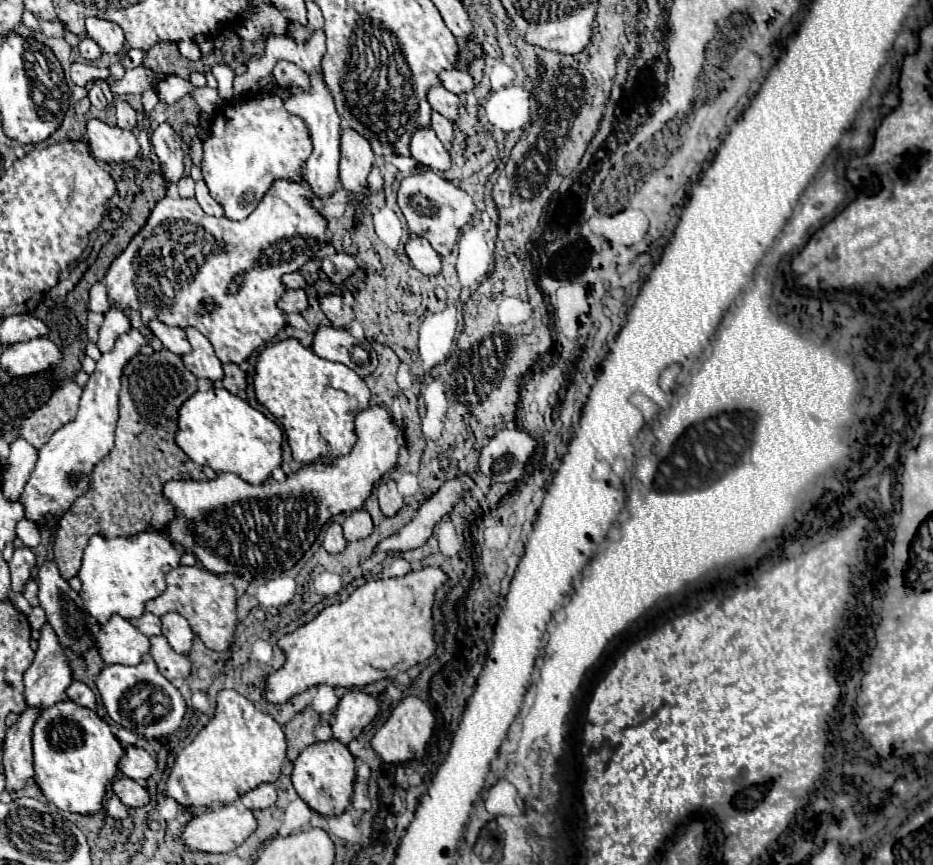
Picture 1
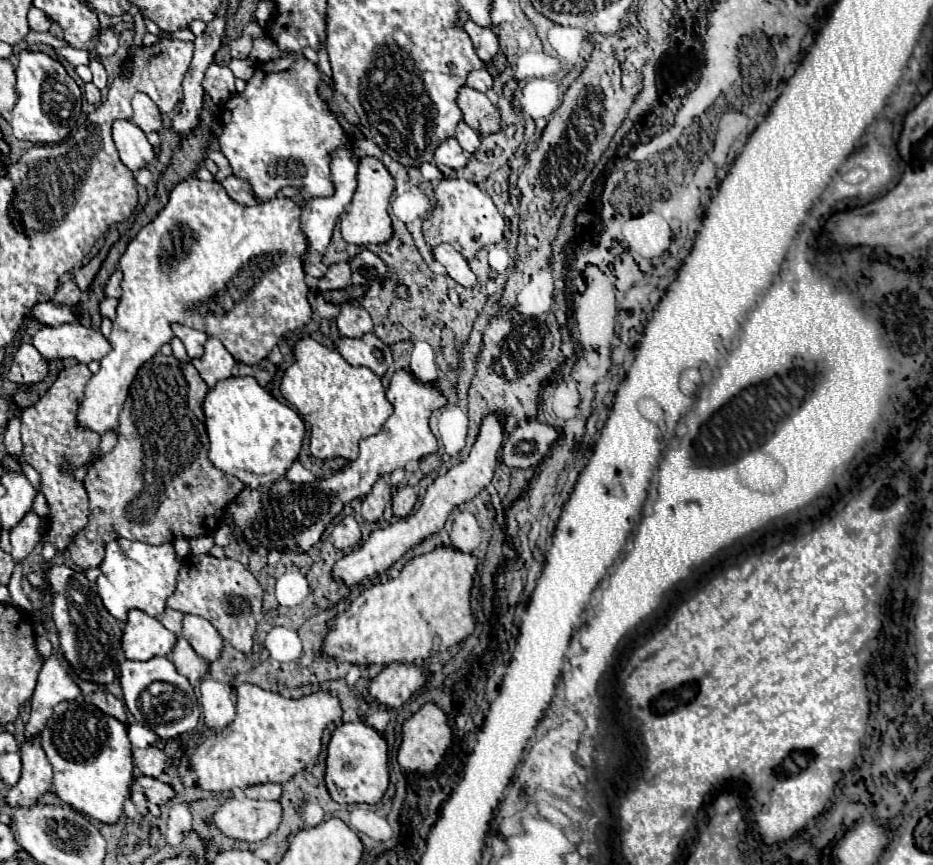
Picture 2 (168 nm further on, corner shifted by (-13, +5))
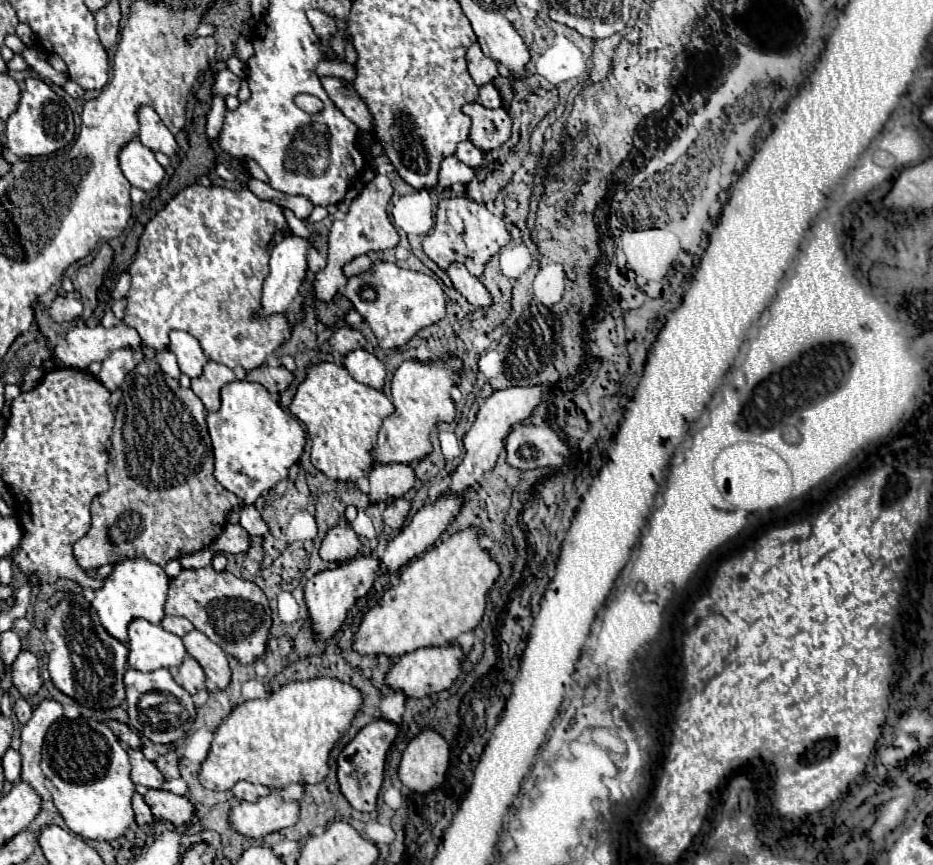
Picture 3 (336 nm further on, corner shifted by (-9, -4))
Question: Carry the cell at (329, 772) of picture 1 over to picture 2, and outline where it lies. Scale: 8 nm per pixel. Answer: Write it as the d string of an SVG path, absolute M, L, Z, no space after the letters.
M343 723L333 731L329 749L327 749L327 773L325 773L327 789L333 801L341 805L375 805L381 801L387 785L389 785L389 769L387 769L387 741L385 737L373 729L371 725Z

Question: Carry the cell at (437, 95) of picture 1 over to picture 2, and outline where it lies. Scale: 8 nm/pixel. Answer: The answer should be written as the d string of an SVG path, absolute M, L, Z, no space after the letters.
M463 87L459 91L457 103L463 111L465 123L481 135L497 133L501 129L501 115L499 109L487 99L485 93L479 93L471 87Z

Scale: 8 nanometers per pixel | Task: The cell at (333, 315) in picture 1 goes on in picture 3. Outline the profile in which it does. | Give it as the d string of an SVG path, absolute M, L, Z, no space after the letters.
M343 326L339 330L333 332L333 336L329 338L329 344L333 350L341 352L341 354L347 354L351 350L357 350L357 348L365 348L367 346L367 340L363 338L363 334L351 326Z

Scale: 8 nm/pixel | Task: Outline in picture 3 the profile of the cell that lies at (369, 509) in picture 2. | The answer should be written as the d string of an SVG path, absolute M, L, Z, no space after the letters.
M375 464L369 472L369 482L371 482L369 502L379 504L395 496L407 494L415 484L415 476L413 468L405 464L385 464L385 466Z

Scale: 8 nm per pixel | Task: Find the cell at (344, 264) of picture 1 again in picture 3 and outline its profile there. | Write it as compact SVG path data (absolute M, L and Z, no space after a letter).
M375 262L371 270L347 280L345 296L375 332L381 348L405 344L417 330L439 322L445 316L445 292L439 282L427 274L399 268L391 262Z

